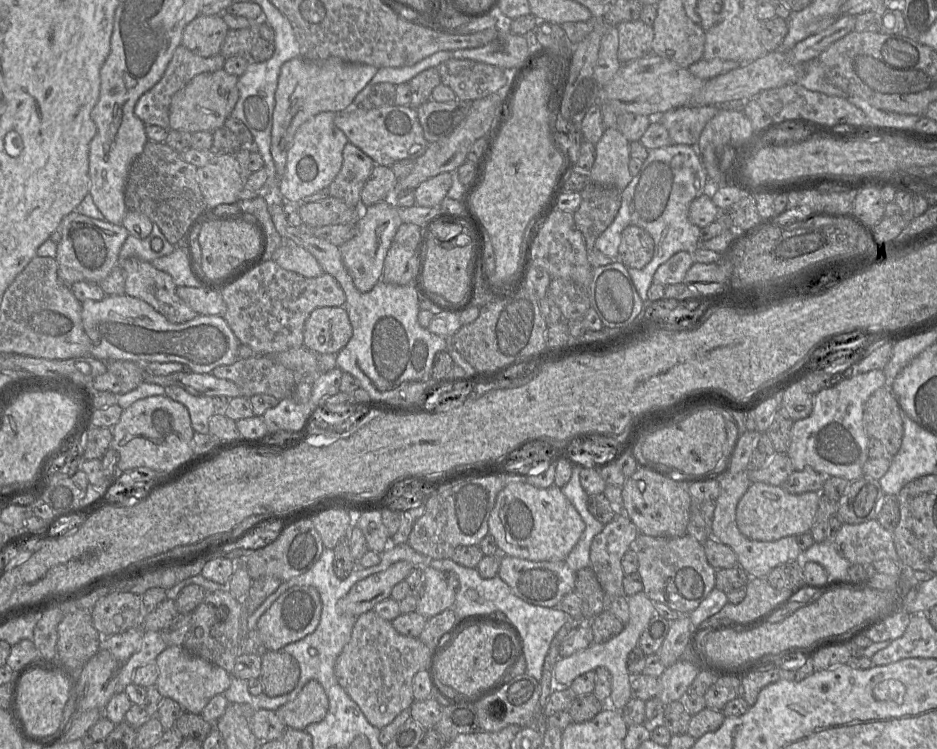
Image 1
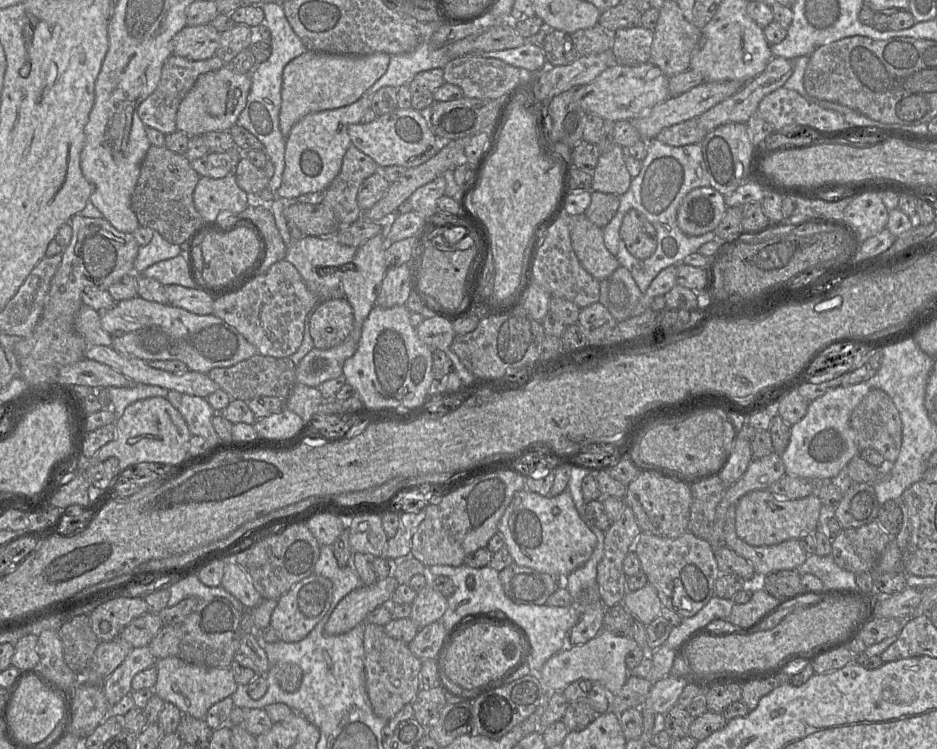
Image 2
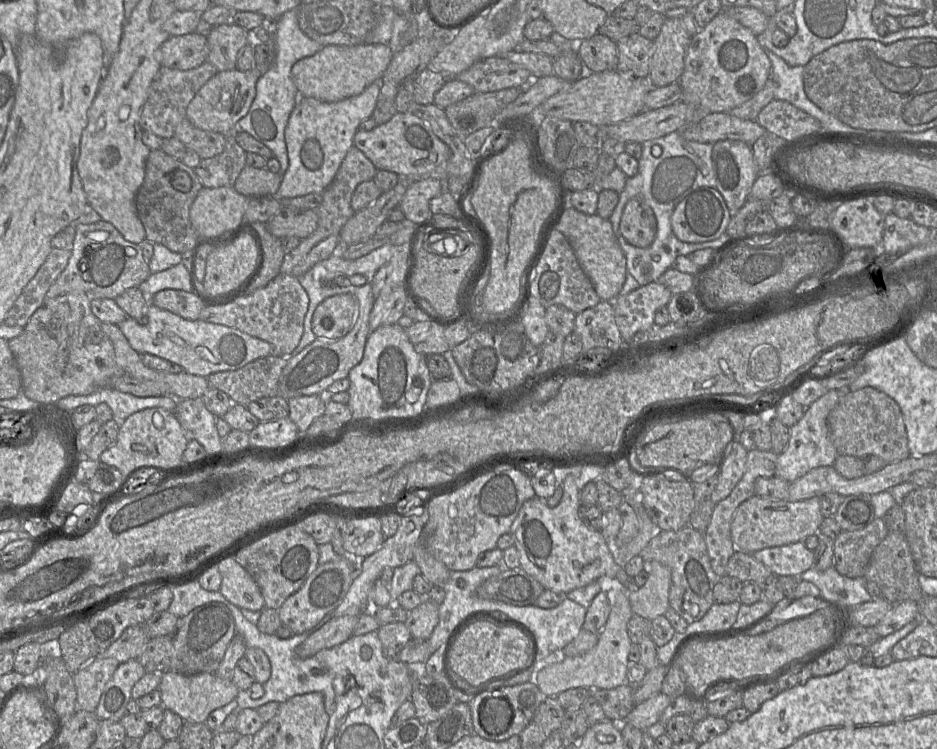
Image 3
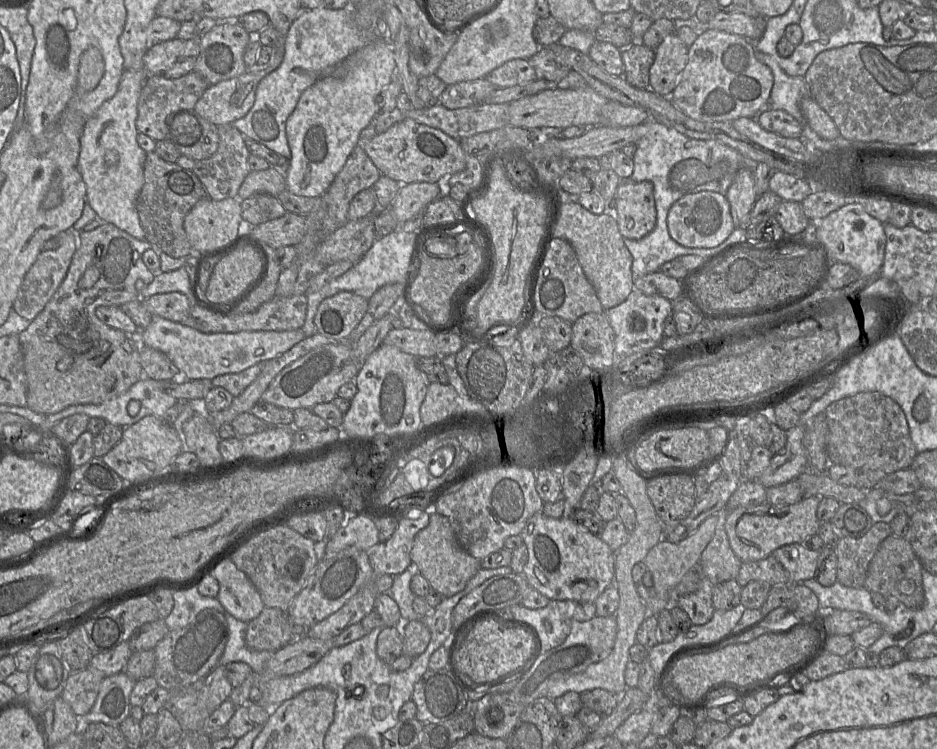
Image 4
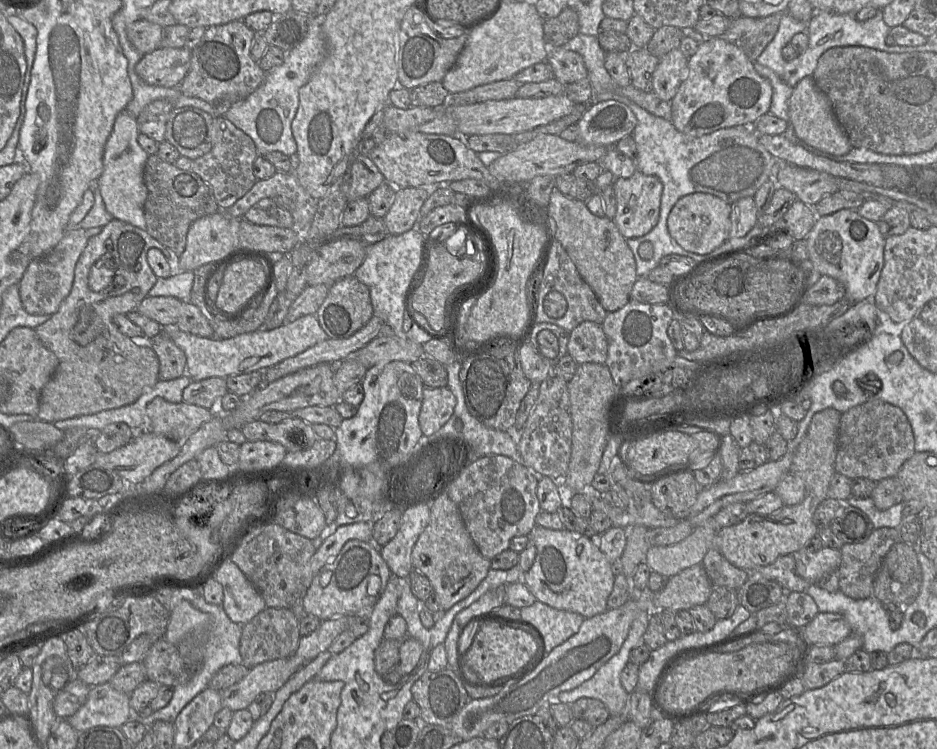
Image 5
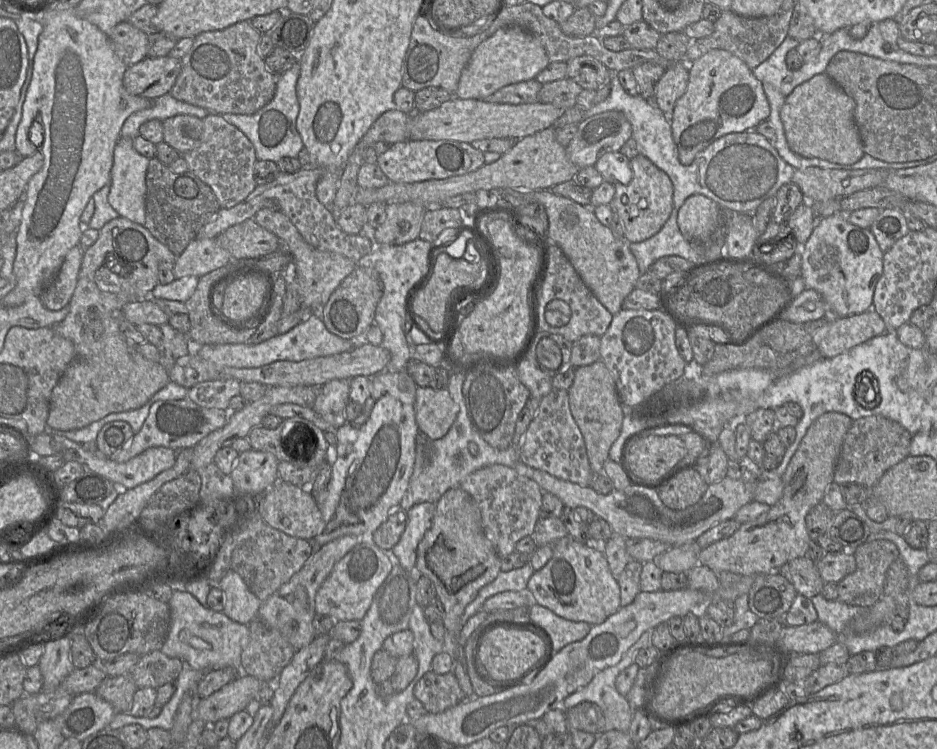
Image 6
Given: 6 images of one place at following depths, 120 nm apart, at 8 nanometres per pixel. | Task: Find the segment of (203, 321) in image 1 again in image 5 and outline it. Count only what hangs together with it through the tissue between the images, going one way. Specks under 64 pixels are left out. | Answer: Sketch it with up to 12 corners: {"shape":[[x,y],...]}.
{"shape":[[315,314],[231,338],[162,328],[192,381],[266,369],[329,338]]}

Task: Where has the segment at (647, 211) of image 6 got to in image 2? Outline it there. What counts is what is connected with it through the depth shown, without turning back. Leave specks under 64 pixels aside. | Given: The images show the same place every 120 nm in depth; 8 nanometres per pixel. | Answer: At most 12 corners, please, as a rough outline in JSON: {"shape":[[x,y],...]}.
{"shape":[[635,209],[619,235],[629,253],[648,259],[656,250],[654,226]]}

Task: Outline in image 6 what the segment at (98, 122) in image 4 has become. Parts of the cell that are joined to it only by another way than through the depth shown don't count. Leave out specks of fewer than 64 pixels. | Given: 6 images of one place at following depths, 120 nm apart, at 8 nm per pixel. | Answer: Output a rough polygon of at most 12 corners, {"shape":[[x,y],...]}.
{"shape":[[120,137],[108,202],[144,226],[149,159]]}

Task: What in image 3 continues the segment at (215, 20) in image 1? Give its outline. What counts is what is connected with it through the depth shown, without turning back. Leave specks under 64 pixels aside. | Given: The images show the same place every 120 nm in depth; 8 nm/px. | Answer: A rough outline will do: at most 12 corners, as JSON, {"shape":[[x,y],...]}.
{"shape":[[204,35],[170,36],[157,51],[162,67],[190,70],[207,61]]}

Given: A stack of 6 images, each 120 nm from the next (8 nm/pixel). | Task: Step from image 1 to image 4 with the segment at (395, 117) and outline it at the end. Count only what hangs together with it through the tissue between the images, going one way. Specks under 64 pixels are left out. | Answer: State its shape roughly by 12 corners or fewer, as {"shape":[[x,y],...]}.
{"shape":[[411,118],[361,146],[400,184],[465,168],[458,140]]}

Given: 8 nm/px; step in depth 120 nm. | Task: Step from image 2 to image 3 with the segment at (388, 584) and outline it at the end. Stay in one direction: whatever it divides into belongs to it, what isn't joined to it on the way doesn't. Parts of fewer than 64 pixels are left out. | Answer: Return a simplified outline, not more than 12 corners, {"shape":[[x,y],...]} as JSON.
{"shape":[[359,616],[330,619],[296,647],[306,659],[353,636]]}

